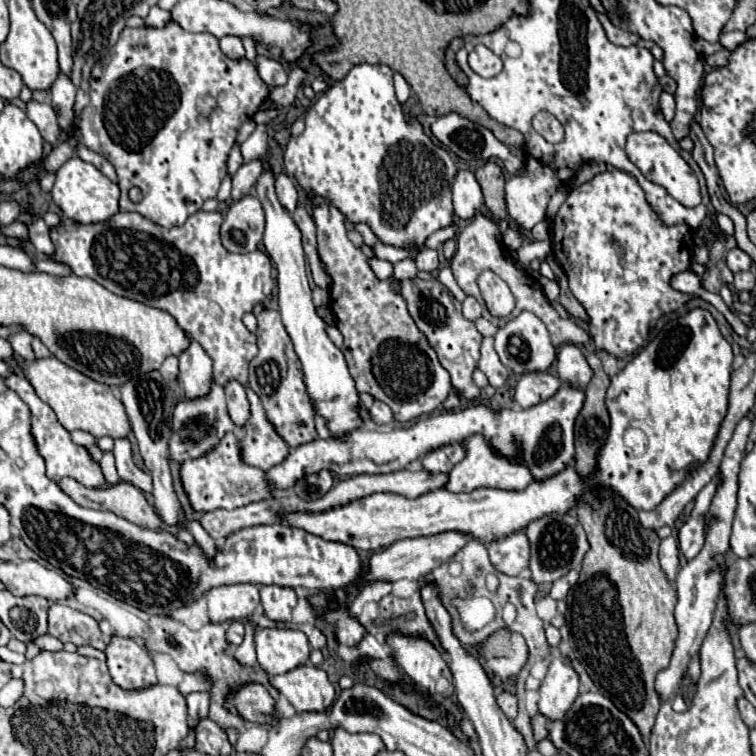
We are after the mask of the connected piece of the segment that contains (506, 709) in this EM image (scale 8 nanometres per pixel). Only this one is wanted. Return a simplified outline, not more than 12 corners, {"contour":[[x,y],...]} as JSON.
{"contour":[[507,692],[497,696],[501,712],[509,720],[517,716],[517,698]]}

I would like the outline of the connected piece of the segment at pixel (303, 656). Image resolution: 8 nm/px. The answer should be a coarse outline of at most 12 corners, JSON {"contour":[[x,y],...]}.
{"contour":[[257,628],[257,662],[269,676],[307,664],[307,636]]}

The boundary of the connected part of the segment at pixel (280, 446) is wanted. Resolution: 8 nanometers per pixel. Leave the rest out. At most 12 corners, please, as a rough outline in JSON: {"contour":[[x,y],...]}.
{"contour":[[249,386],[251,416],[243,426],[243,464],[269,470],[289,450],[267,422]]}

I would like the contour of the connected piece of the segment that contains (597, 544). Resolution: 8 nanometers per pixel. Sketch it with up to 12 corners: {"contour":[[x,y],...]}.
{"contour":[[607,490],[567,624],[591,680],[649,738],[677,594],[659,538]]}

